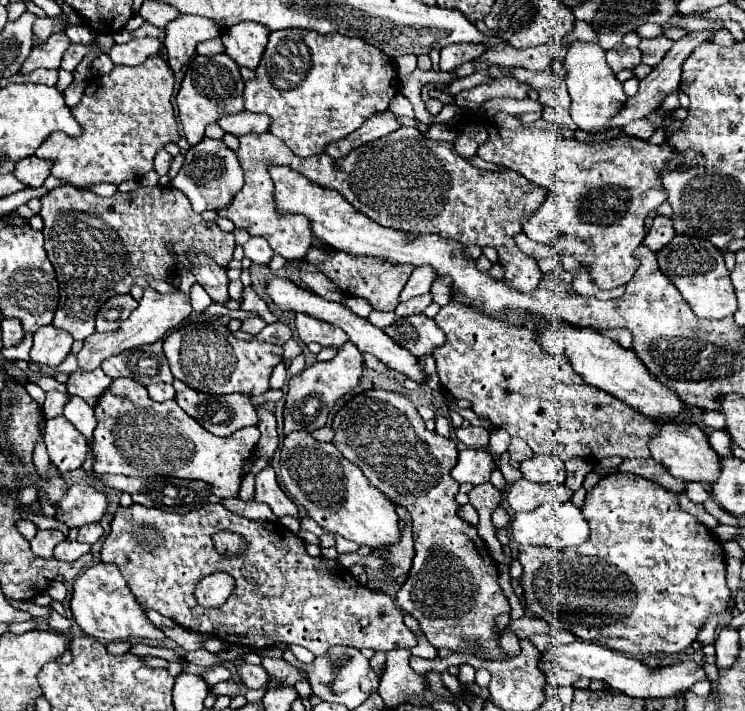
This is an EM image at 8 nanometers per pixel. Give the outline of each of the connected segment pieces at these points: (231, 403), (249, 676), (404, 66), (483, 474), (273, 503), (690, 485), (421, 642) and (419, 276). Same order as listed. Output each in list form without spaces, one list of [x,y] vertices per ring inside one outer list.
[[[174,380],[172,382],[174,390],[176,390],[176,402],[178,406],[188,414],[192,416],[194,420],[198,420],[198,424],[202,424],[202,428],[206,428],[208,432],[212,432],[214,436],[230,436],[232,432],[240,430],[240,428],[246,428],[246,426],[254,426],[258,424],[258,416],[256,416],[256,410],[254,406],[250,404],[250,398],[242,396],[242,394],[228,394],[228,396],[214,396],[214,394],[204,394],[204,392],[198,392],[198,390],[192,390],[188,388],[184,382],[180,380]]]
[[[242,664],[238,668],[238,674],[246,688],[270,688],[270,684],[272,684],[272,680],[266,676],[266,670],[262,670],[260,666]]]
[[[406,54],[406,56],[398,56],[396,58],[396,70],[400,76],[406,76],[406,74],[414,72],[414,68],[416,68],[416,56]]]
[[[462,448],[458,454],[458,464],[452,468],[452,478],[456,482],[468,482],[472,486],[484,484],[490,480],[490,472],[496,466],[494,458],[486,452],[474,448]]]
[[[270,464],[256,474],[256,494],[254,494],[254,498],[258,502],[266,502],[276,516],[290,514],[290,516],[300,518],[298,506],[278,486],[276,476],[274,476],[274,468]]]
[[[686,482],[684,492],[686,492],[686,496],[688,496],[692,502],[698,502],[698,504],[702,504],[704,500],[708,500],[708,496],[710,496],[702,484],[694,484],[694,482]]]
[[[416,634],[418,644],[410,650],[412,656],[420,656],[420,658],[434,658],[436,656],[436,648],[424,638],[424,634]]]
[[[422,266],[422,268],[416,268],[410,276],[410,280],[406,282],[404,290],[402,290],[402,302],[414,298],[414,296],[420,296],[420,294],[428,294],[430,292],[430,286],[432,286],[432,280],[434,278],[434,272],[432,268],[428,266]]]

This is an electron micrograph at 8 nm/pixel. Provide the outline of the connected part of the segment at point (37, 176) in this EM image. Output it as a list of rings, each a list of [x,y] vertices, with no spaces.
[[[28,156],[24,160],[18,160],[16,164],[16,170],[14,170],[14,176],[24,182],[26,186],[32,186],[32,188],[38,188],[44,184],[44,180],[50,176],[50,168],[52,164],[38,158],[38,156]]]

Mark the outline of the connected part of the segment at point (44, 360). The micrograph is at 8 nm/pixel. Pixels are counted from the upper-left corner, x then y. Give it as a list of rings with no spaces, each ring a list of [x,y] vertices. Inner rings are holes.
[[[52,324],[38,328],[38,332],[34,332],[34,346],[30,350],[30,360],[36,364],[58,366],[70,354],[72,342],[74,338],[70,338],[70,332],[62,332]]]

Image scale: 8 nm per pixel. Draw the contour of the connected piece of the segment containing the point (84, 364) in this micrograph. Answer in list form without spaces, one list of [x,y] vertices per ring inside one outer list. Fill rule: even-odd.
[[[146,288],[144,290],[144,296],[142,300],[138,302],[138,308],[130,314],[128,320],[122,322],[122,326],[114,332],[106,332],[106,334],[92,334],[86,338],[84,342],[84,348],[78,352],[78,366],[82,370],[96,370],[104,358],[112,356],[112,354],[118,354],[122,350],[128,350],[128,348],[134,348],[134,346],[144,346],[144,344],[154,344],[156,340],[168,336],[172,330],[176,330],[184,320],[186,316],[192,312],[192,306],[188,302],[188,298],[180,292],[180,290],[174,290],[172,294],[160,294],[152,288]]]

